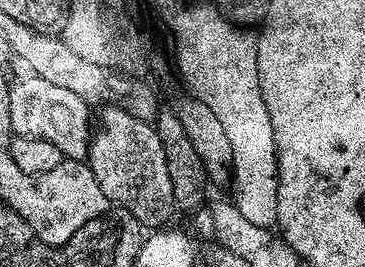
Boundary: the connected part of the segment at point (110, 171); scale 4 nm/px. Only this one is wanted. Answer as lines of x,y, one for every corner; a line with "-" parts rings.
118,107
101,112
102,128
97,128
88,148
90,172
96,185
116,205
128,209
143,228
158,229
175,210
172,180
168,177
168,164
164,162
164,148
160,146
157,130
149,122
130,117

